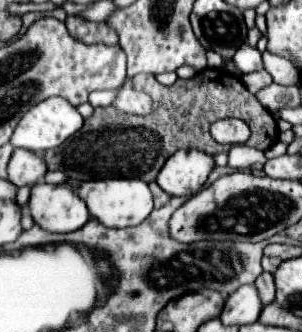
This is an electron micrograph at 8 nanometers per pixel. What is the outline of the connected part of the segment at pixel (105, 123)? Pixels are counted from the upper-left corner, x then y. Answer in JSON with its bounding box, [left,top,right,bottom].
[44,68,278,184]

